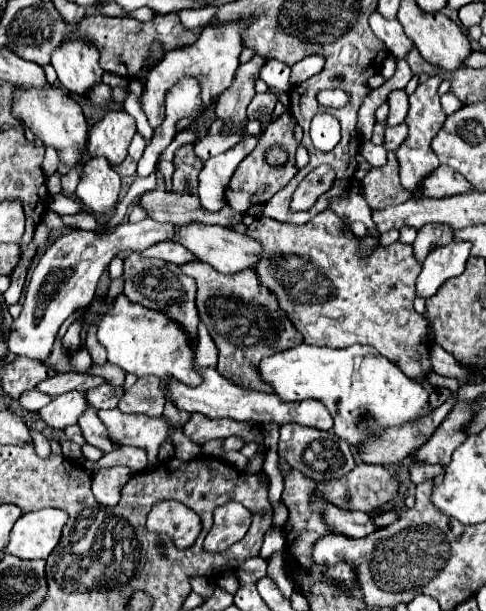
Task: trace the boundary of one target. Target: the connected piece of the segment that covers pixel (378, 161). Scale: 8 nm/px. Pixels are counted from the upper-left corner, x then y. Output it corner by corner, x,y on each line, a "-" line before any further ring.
365,141
361,145
361,155
371,167
381,167
383,163
387,163
387,151
381,145
373,145
371,141

